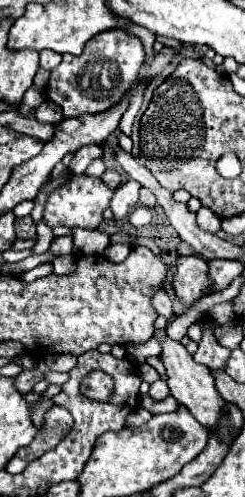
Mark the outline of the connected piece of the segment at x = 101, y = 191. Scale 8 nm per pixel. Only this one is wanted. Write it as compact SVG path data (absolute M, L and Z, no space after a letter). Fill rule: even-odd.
M81 174L71 176L70 180L49 194L43 212L43 221L53 229L59 225L65 227L81 227L81 229L97 229L103 221L103 211L109 207L113 197L113 189L109 189L99 177ZM85 217L85 219L77 219Z

